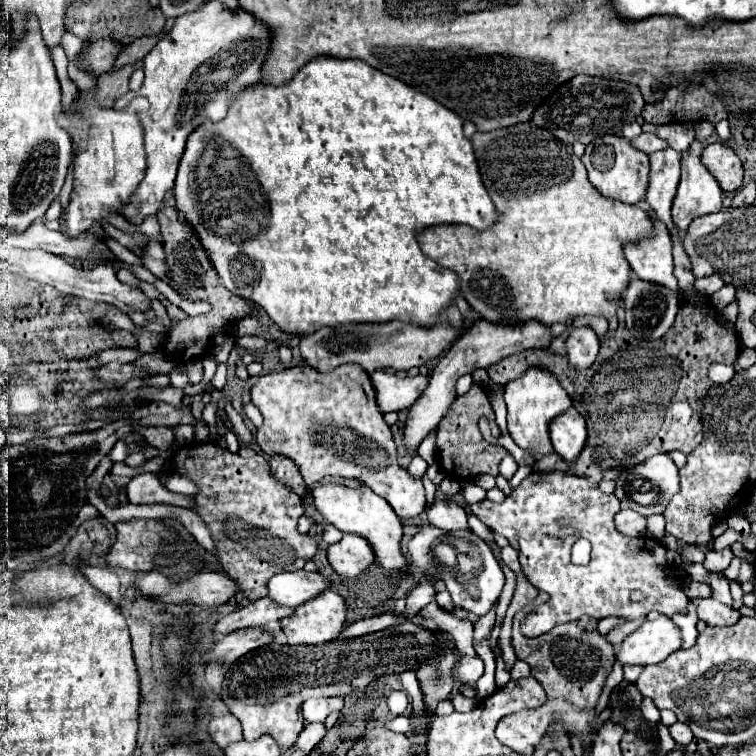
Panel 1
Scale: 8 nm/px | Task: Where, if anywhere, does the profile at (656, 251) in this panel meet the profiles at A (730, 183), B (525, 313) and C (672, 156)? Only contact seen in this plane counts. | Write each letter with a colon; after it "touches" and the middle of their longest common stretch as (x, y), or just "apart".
A: apart
B: touches (637, 242)
C: touches (665, 227)

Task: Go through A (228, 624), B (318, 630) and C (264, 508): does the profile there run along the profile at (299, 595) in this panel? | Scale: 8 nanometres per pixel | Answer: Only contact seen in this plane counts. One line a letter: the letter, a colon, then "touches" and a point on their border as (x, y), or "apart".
A: touches (278, 603)
B: touches (311, 598)
C: touches (277, 574)

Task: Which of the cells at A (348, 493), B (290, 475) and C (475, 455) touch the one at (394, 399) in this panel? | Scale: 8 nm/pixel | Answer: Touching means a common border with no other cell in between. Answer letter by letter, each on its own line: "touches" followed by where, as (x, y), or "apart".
A: apart
B: apart
C: apart

